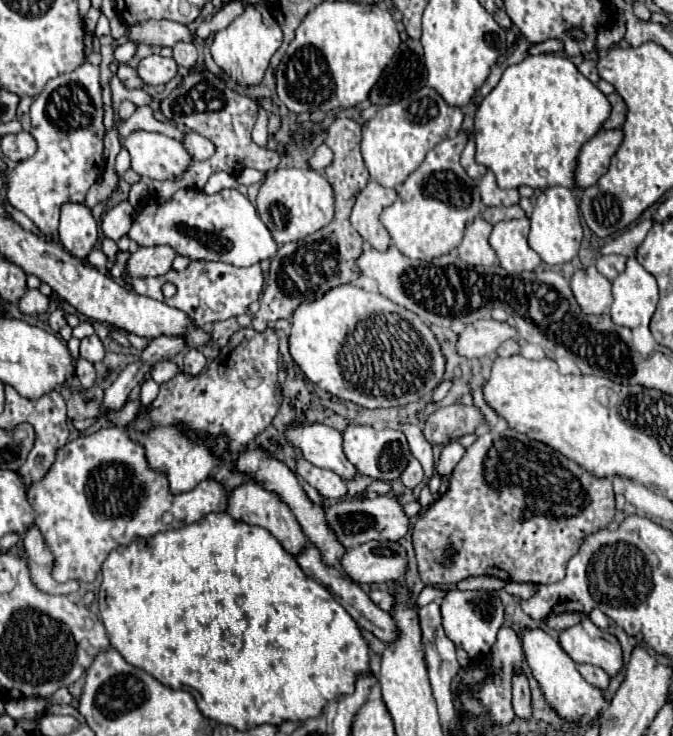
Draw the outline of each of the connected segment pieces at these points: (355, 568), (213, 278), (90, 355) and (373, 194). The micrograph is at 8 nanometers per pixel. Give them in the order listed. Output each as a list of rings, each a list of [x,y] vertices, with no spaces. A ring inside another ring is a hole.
[[[365,542],[363,546],[351,548],[341,558],[341,570],[357,584],[371,582],[395,582],[401,580],[407,566],[407,554],[399,542]]]
[[[191,262],[183,272],[169,270],[165,276],[145,278],[145,280],[125,276],[125,282],[131,284],[131,288],[137,294],[143,294],[153,300],[175,306],[175,308],[183,310],[185,314],[189,314],[191,318],[195,318],[197,326],[207,326],[217,320],[227,320],[227,318],[245,314],[249,310],[249,306],[259,300],[259,296],[263,292],[263,270],[259,264],[253,264],[249,268],[237,268],[237,266],[223,264],[223,262]],[[165,282],[175,284],[177,292],[173,298],[163,296]]]
[[[89,336],[81,340],[81,358],[89,360],[89,362],[99,362],[105,356],[105,346],[99,340],[99,336]]]
[[[369,180],[367,186],[357,194],[353,212],[351,212],[351,226],[377,250],[387,250],[389,246],[389,232],[379,222],[379,214],[385,206],[391,206],[397,198],[393,188],[383,188],[375,180]]]

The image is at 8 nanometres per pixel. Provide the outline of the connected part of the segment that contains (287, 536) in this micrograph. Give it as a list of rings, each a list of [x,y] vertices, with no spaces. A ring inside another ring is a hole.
[[[245,482],[241,486],[237,486],[231,494],[229,494],[229,502],[227,502],[227,514],[231,514],[235,520],[245,522],[245,524],[253,524],[253,526],[261,526],[265,530],[269,530],[281,544],[285,550],[289,550],[291,554],[297,554],[305,548],[307,538],[295,518],[295,514],[291,512],[291,508],[281,502],[281,498],[275,492],[265,490],[261,484],[257,482]]]

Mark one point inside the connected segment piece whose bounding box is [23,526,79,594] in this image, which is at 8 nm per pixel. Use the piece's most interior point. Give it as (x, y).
(41, 561)

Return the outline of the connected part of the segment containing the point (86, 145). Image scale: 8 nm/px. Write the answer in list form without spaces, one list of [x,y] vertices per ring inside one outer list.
[[[85,62],[77,70],[69,74],[61,74],[59,78],[53,78],[51,82],[45,84],[43,92],[35,96],[31,104],[31,136],[37,142],[37,152],[27,158],[25,162],[19,162],[15,168],[7,170],[5,174],[5,186],[7,186],[7,200],[21,210],[27,218],[33,220],[33,224],[51,240],[57,240],[57,228],[59,228],[59,214],[61,206],[67,202],[83,202],[85,194],[89,188],[95,184],[99,178],[101,170],[105,168],[103,164],[103,88],[99,80],[99,66]]]

